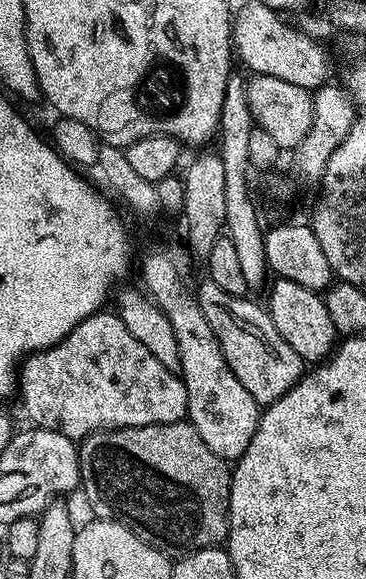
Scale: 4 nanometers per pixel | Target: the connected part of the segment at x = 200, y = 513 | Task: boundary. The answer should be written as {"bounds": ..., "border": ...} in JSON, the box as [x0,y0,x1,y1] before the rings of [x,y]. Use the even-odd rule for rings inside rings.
{"bounds":[78,422,231,554],"border":[[[190,422],[177,424],[154,424],[153,426],[141,426],[140,428],[108,428],[106,432],[92,432],[90,436],[83,437],[78,445],[79,449],[79,483],[81,492],[87,495],[87,504],[92,508],[94,515],[100,520],[119,520],[141,542],[153,546],[158,552],[168,554],[186,554],[196,552],[202,548],[213,548],[222,545],[227,539],[227,525],[229,523],[229,506],[231,505],[231,473],[228,461],[217,458],[209,446],[197,434],[197,430]]]}

